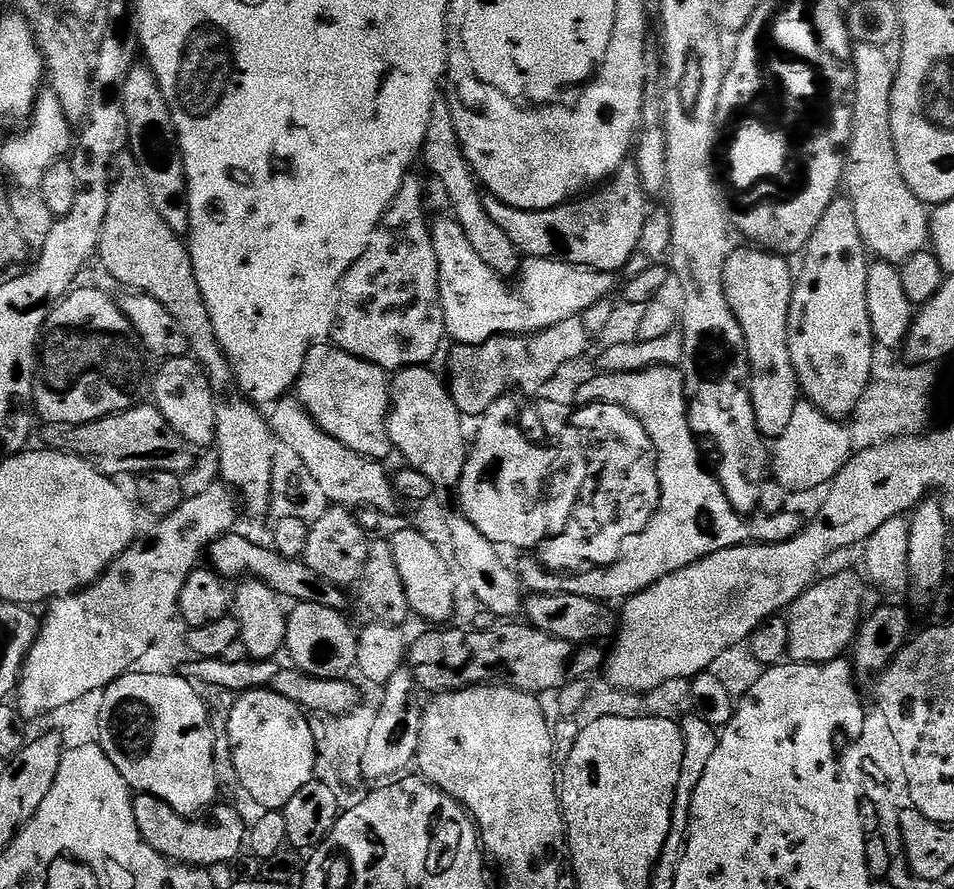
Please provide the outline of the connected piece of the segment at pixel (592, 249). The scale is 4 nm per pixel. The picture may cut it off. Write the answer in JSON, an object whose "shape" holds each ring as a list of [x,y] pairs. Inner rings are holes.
{"shape":[[[632,162],[621,164],[611,179],[591,194],[573,198],[557,208],[522,210],[491,194],[484,196],[486,214],[490,214],[491,220],[525,257],[565,260],[580,268],[613,274],[623,270],[630,254],[634,254],[634,246],[638,246],[642,222],[646,222],[650,211],[648,201],[650,196],[644,191],[639,170]]]}

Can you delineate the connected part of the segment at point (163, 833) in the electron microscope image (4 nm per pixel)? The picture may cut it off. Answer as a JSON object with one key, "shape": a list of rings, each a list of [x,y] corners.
{"shape":[[[136,794],[132,797],[134,820],[144,841],[158,854],[177,864],[187,864],[194,868],[212,870],[215,864],[228,864],[240,851],[246,848],[246,825],[227,802],[215,805],[207,814],[199,818],[189,818],[178,814],[169,804],[153,796]]]}

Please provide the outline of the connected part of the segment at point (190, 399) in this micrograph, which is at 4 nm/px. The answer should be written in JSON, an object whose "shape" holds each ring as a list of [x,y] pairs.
{"shape":[[[191,355],[174,356],[163,361],[160,369],[155,369],[150,380],[150,400],[154,407],[170,422],[170,426],[187,444],[216,443],[216,415],[214,414],[214,394],[204,373],[204,367]]]}

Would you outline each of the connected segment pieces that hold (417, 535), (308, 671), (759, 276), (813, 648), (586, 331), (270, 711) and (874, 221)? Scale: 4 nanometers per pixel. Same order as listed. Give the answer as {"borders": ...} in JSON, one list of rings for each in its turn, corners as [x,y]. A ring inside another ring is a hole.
{"borders":[[[[405,526],[401,532],[390,536],[390,543],[394,550],[394,563],[398,565],[398,574],[402,578],[402,586],[406,586],[406,598],[408,599],[409,613],[421,616],[429,620],[429,625],[440,626],[452,616],[452,611],[458,605],[457,573],[453,565],[444,557],[444,554],[429,542],[422,538],[422,534],[414,527]]],[[[296,604],[288,612],[288,633],[284,639],[286,652],[292,655],[291,661],[306,676],[316,676],[319,680],[339,680],[349,675],[348,671],[356,668],[357,633],[343,619],[341,613],[317,604]]],[[[756,246],[747,247],[740,248],[737,252],[736,249],[729,251],[724,271],[724,289],[730,302],[730,310],[734,310],[734,318],[738,318],[742,334],[746,338],[752,405],[758,430],[765,438],[775,438],[782,434],[782,430],[786,430],[786,426],[790,426],[790,418],[794,418],[794,406],[802,396],[788,345],[788,315],[794,285],[794,268],[792,272],[791,266],[788,265],[789,261],[777,253],[761,250]]],[[[850,570],[819,579],[788,609],[788,656],[793,663],[824,664],[839,659],[853,645],[862,620],[863,577]]],[[[611,299],[599,300],[594,306],[582,310],[582,314],[574,314],[574,318],[566,318],[566,322],[543,332],[527,336],[495,336],[481,344],[456,344],[448,356],[446,385],[460,413],[483,416],[495,400],[511,393],[511,388],[520,388],[524,394],[542,392],[563,365],[580,360],[594,338],[599,339],[603,335],[613,307]]],[[[255,688],[252,692],[241,692],[235,697],[232,709],[226,713],[230,750],[234,758],[234,770],[242,778],[242,786],[250,790],[254,802],[262,802],[266,810],[283,810],[294,794],[306,786],[317,775],[316,772],[316,736],[314,726],[301,718],[297,704],[282,694],[271,692],[268,688]]],[[[856,44],[850,63],[856,71],[856,101],[853,102],[852,139],[847,148],[846,196],[852,200],[858,230],[873,257],[901,265],[906,258],[925,251],[930,240],[929,209],[906,186],[894,150],[890,130],[890,94],[894,90],[894,60],[885,49],[873,44]]]]}

